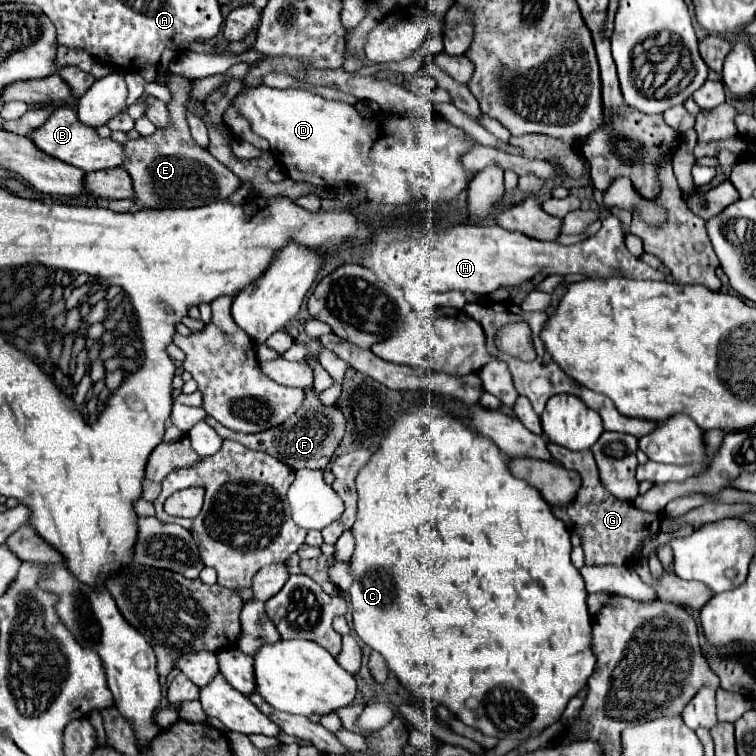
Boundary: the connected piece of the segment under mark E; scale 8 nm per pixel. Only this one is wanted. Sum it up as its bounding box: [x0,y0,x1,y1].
[124,74,242,208]

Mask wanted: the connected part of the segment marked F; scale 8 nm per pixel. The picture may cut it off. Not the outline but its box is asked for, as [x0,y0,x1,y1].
[204,388,344,470]

